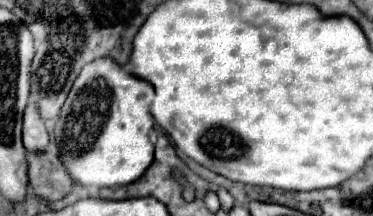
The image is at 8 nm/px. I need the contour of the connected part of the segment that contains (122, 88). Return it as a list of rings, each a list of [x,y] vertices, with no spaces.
[[[104,56],[92,60],[82,68],[80,76],[74,80],[74,86],[62,106],[60,120],[54,128],[60,158],[74,182],[84,184],[88,190],[96,194],[100,188],[124,186],[130,184],[132,180],[138,180],[140,174],[144,174],[144,168],[152,164],[152,156],[154,156],[154,146],[148,138],[154,126],[154,118],[150,114],[152,100],[154,100],[152,84],[124,70],[114,58]]]

